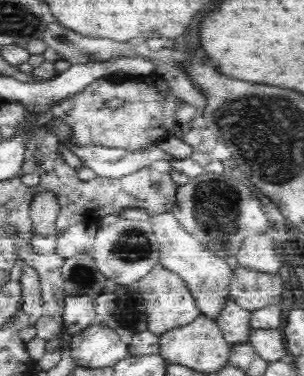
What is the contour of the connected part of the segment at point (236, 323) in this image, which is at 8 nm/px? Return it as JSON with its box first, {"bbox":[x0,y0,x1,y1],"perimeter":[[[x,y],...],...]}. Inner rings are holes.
{"bbox":[216,300,253,345],"perimeter":[[[228,300],[226,309],[222,310],[216,322],[229,345],[240,345],[250,340],[250,334],[253,332],[251,311],[236,306],[234,301]]]}

